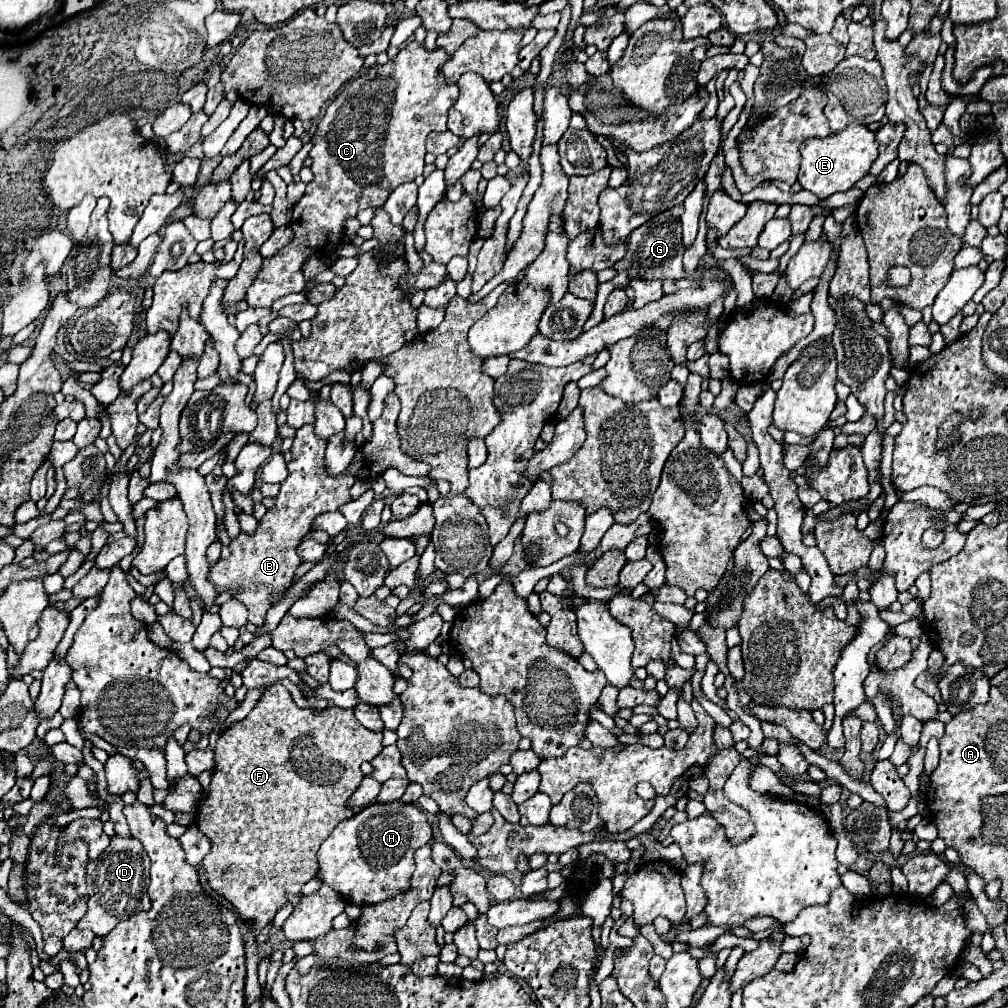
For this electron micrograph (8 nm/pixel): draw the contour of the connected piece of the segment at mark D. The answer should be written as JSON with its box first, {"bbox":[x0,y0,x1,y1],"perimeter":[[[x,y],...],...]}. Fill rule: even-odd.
{"bbox":[77,835,151,935],"perimeter":[[[119,835],[111,837],[109,847],[87,865],[87,895],[89,895],[89,911],[77,923],[79,929],[91,929],[95,935],[107,935],[121,919],[129,919],[139,911],[147,911],[151,907],[151,899],[147,895],[149,887],[149,857],[137,839],[125,839]]]}

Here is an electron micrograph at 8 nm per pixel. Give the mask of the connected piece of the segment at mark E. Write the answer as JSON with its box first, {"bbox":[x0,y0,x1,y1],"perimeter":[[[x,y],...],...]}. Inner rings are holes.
{"bbox":[799,123,877,199],"perimeter":[[[849,123],[843,131],[831,133],[825,139],[807,139],[801,145],[801,169],[799,169],[799,183],[803,189],[815,193],[819,199],[827,199],[833,193],[851,189],[861,177],[869,173],[873,159],[877,159],[877,137],[875,133],[865,127],[863,123]]]}

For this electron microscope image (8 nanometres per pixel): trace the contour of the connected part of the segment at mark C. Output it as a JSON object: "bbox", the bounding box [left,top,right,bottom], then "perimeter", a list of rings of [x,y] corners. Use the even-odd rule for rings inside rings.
{"bbox":[247,41,459,307],"perimeter":[[[409,41],[393,61],[363,71],[331,101],[313,133],[313,149],[309,151],[315,179],[291,213],[295,237],[273,257],[263,259],[261,273],[247,291],[249,307],[271,307],[275,299],[301,293],[307,285],[301,273],[303,263],[319,251],[337,249],[345,219],[367,207],[383,207],[397,185],[423,173],[425,139],[431,131],[447,131],[447,111],[459,95],[457,85],[447,83],[441,75],[447,59],[443,49],[427,51],[421,43]]]}

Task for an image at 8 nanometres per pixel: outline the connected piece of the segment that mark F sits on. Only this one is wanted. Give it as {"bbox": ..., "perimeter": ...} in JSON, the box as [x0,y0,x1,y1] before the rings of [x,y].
{"bbox":[195,685,383,931],"perimeter":[[[273,685],[269,689],[265,689],[265,695],[261,697],[261,701],[257,703],[257,707],[239,723],[233,723],[229,731],[225,731],[217,745],[215,745],[215,769],[213,769],[213,779],[207,791],[207,797],[201,797],[201,803],[195,811],[195,825],[199,827],[199,831],[211,841],[211,851],[209,855],[201,861],[201,871],[205,873],[205,879],[209,883],[209,887],[213,891],[217,891],[221,897],[225,897],[235,911],[239,913],[241,921],[251,923],[255,931],[267,927],[275,913],[287,903],[285,893],[301,893],[301,887],[313,879],[317,875],[317,849],[319,845],[329,837],[329,833],[337,827],[337,823],[341,823],[343,819],[349,819],[353,815],[353,809],[349,807],[349,799],[351,795],[357,791],[357,787],[361,785],[363,773],[359,771],[359,765],[363,761],[373,761],[377,753],[381,753],[383,749],[383,735],[381,733],[373,733],[369,729],[365,729],[353,715],[353,709],[341,709],[341,707],[327,707],[321,713],[313,713],[313,711],[305,711],[301,707],[295,705],[295,701],[291,699],[289,691],[283,685]]]}

